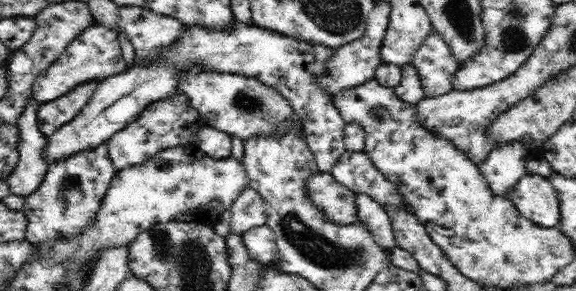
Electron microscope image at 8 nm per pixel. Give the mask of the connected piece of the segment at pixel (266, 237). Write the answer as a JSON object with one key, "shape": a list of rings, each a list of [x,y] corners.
{"shape":[[[268,225],[254,227],[245,231],[241,237],[252,261],[270,265],[275,258],[277,244],[275,234]]]}

